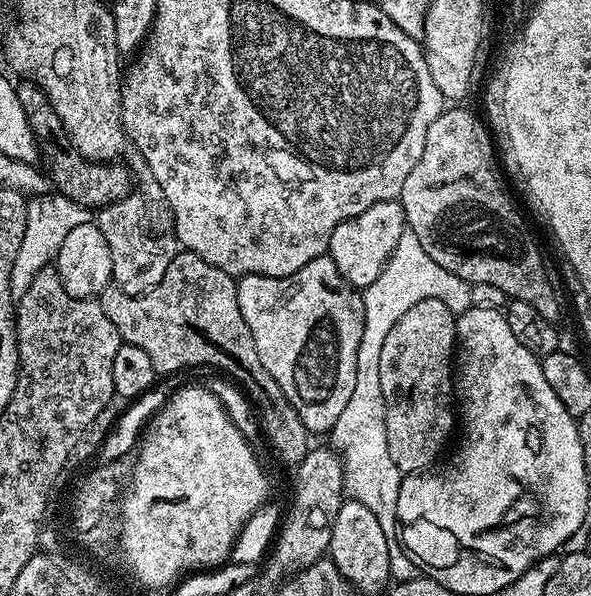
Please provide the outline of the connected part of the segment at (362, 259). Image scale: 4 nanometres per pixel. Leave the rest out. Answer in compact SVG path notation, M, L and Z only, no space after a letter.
M400 201L371 204L367 212L359 212L359 216L343 220L343 224L331 232L327 256L350 284L358 288L367 287L375 280L375 276L379 276L379 272L383 272L391 252L395 252L395 244L399 244L399 236L403 236L406 228Z

